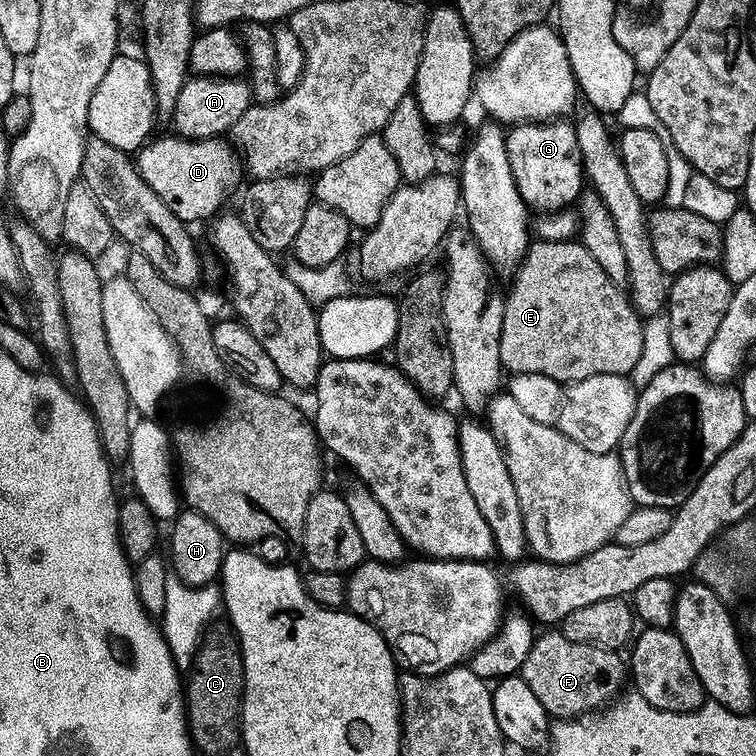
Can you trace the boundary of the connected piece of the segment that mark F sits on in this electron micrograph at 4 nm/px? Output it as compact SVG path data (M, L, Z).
M560 630L544 632L541 636L539 633L533 639L530 654L526 654L526 662L520 667L519 675L523 676L526 686L530 686L530 690L534 690L534 698L538 698L538 702L542 702L549 717L570 720L599 709L605 701L612 702L617 699L618 693L625 687L625 685L623 686L624 680L626 684L626 660L625 657L623 660L620 655L619 651L600 648L596 644L574 642L570 638L566 638L563 631Z

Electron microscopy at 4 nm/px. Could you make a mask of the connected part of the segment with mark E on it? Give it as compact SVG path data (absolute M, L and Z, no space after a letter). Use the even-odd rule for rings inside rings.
M533 239L528 245L528 251L520 262L518 271L511 281L512 289L508 292L508 301L502 304L500 317L500 362L509 373L515 374L546 374L546 378L554 378L562 386L578 382L582 378L594 378L598 374L618 374L628 376L634 370L638 358L642 358L642 338L644 326L641 317L633 311L632 305L625 293L606 276L598 263L590 256L590 251L575 239L570 240L542 240Z

